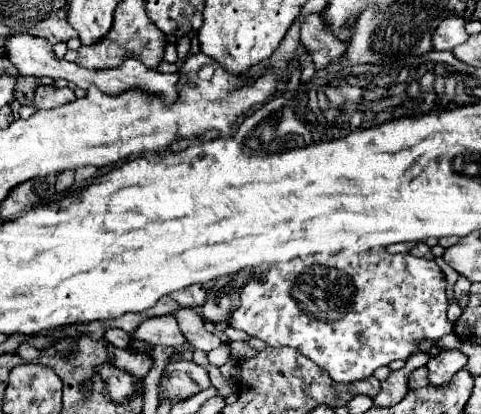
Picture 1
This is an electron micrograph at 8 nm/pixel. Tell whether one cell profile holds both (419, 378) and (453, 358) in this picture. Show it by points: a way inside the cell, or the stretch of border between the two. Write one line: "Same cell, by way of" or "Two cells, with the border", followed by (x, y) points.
Two cells, with the border (426, 366), (427, 370), (429, 371), (429, 380), (431, 384)

